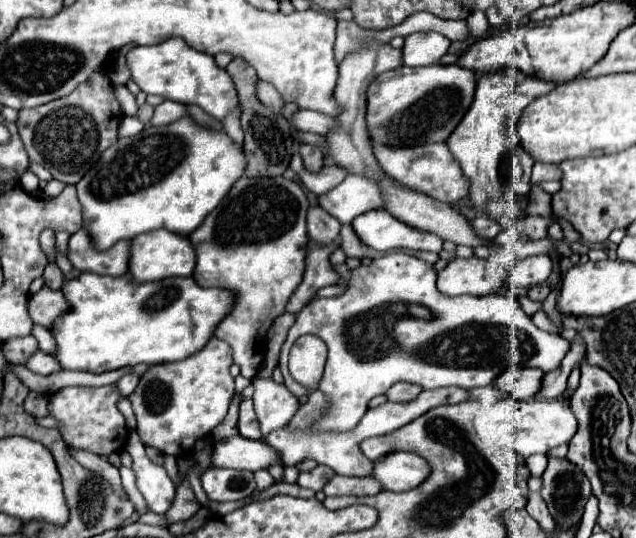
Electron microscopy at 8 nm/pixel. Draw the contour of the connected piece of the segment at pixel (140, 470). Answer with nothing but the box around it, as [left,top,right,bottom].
[125,433,175,513]

